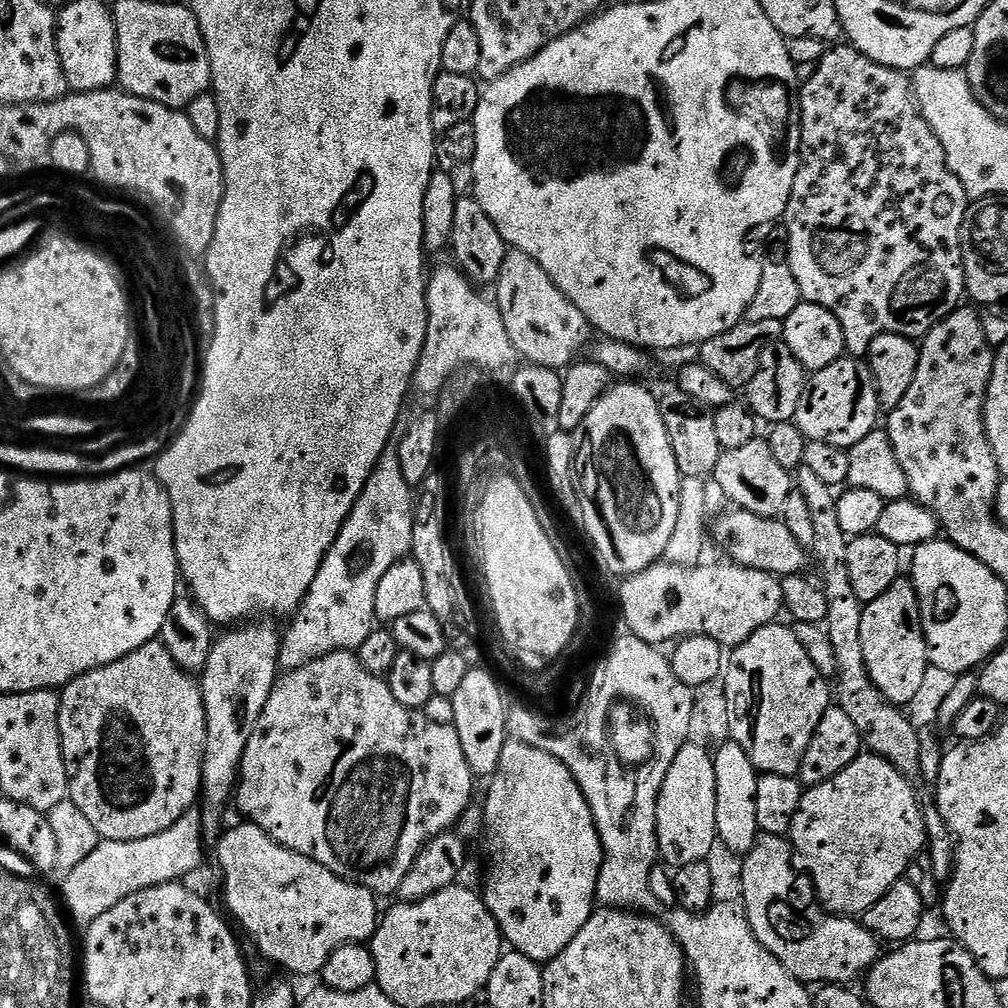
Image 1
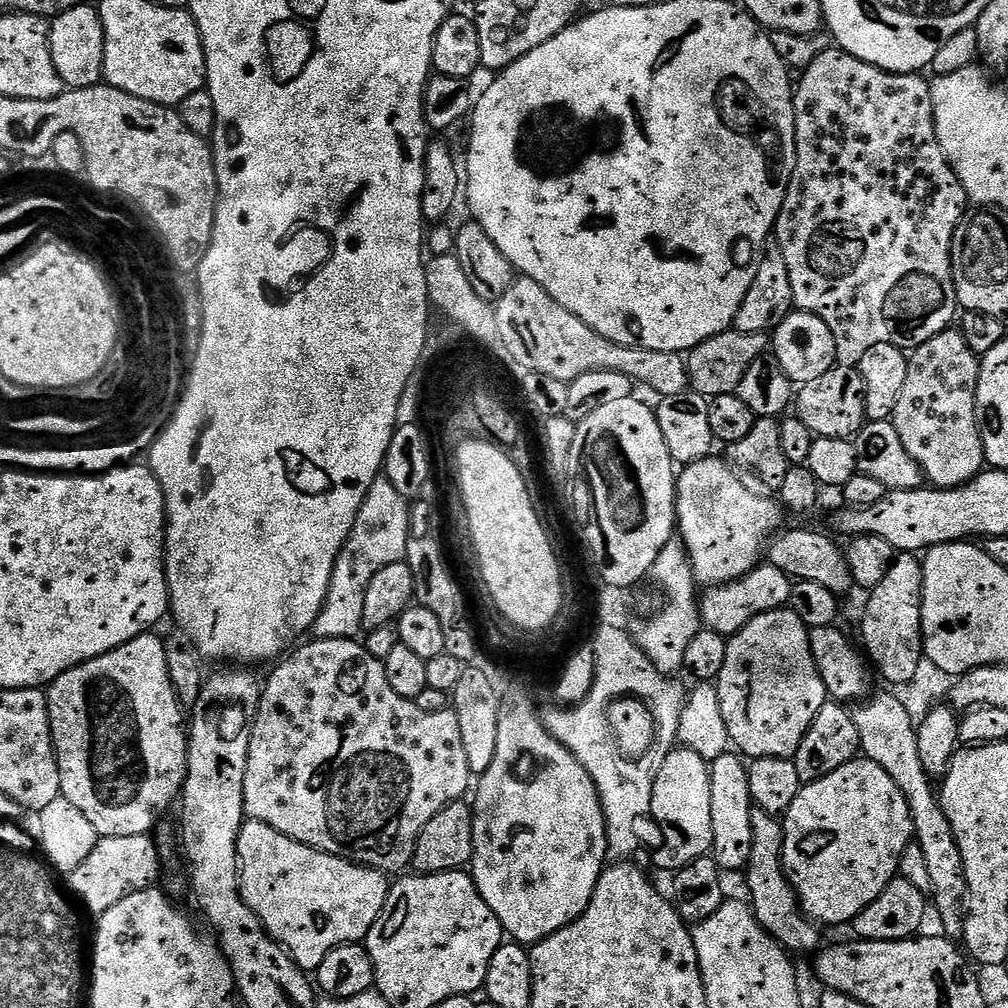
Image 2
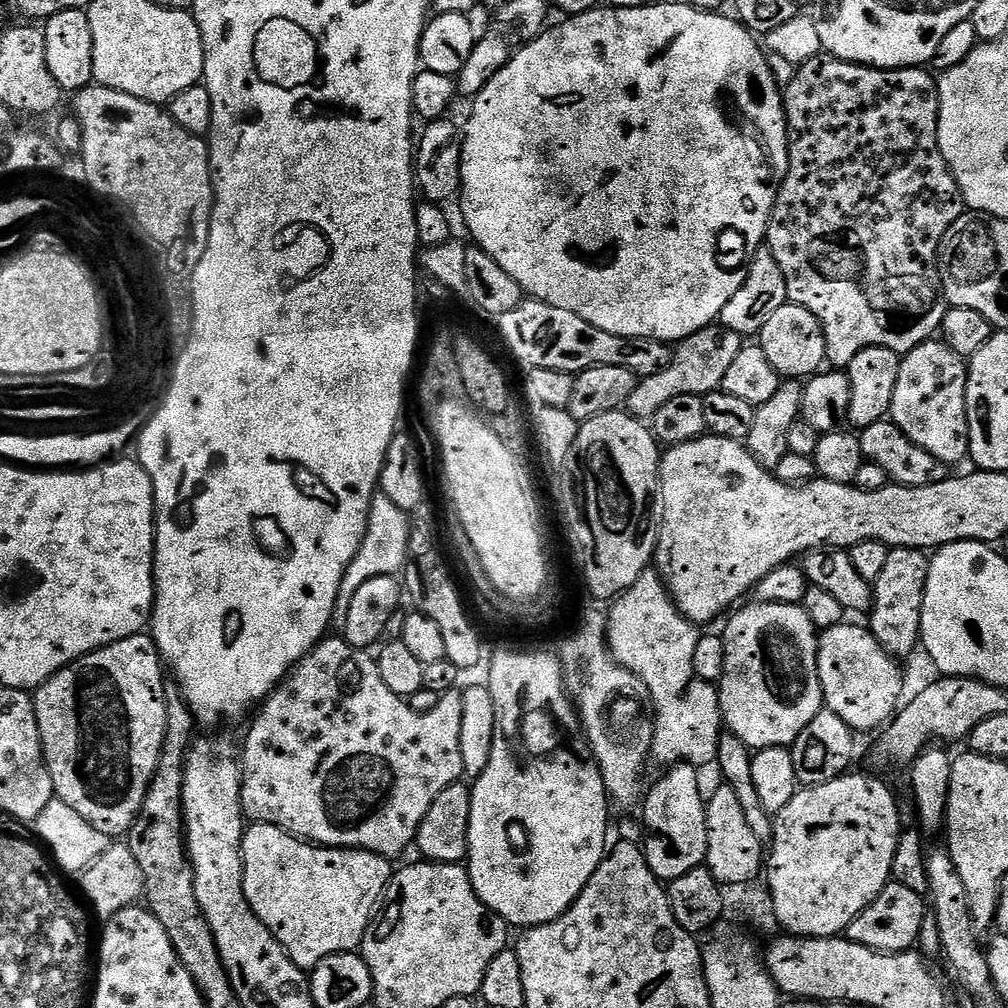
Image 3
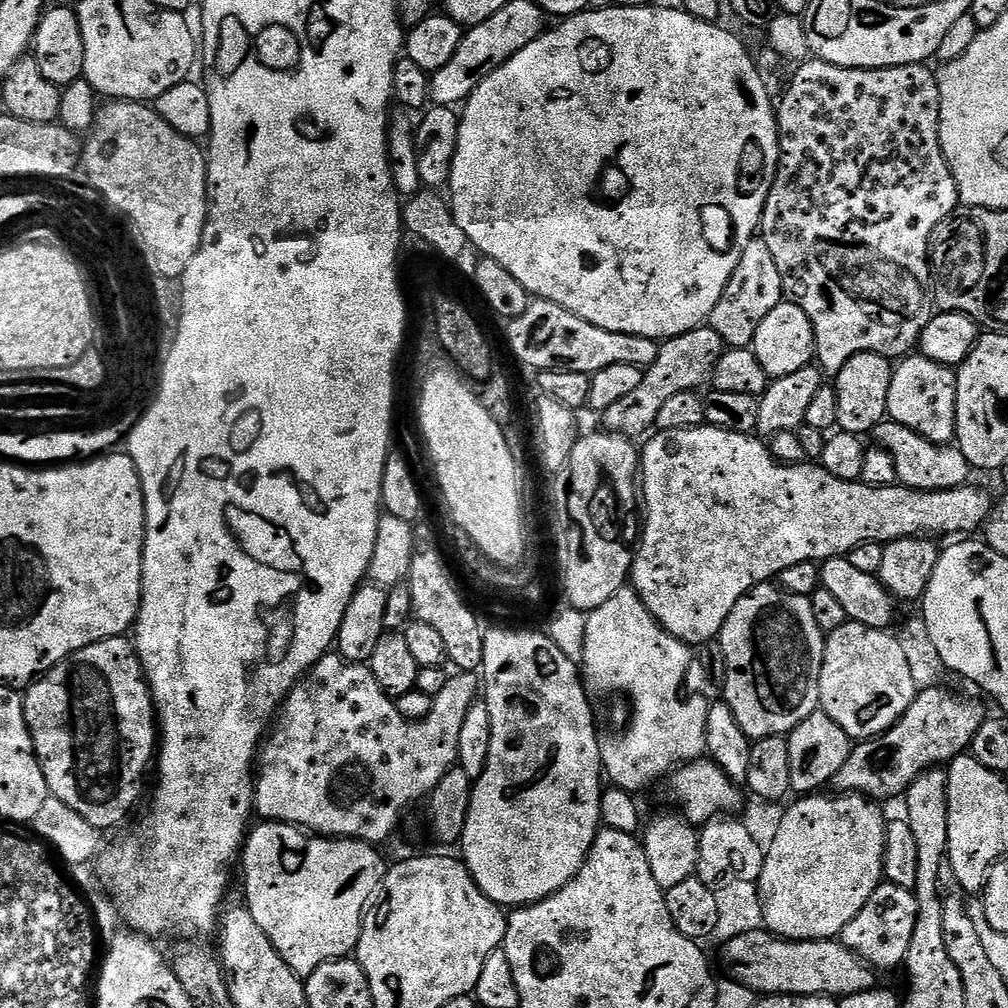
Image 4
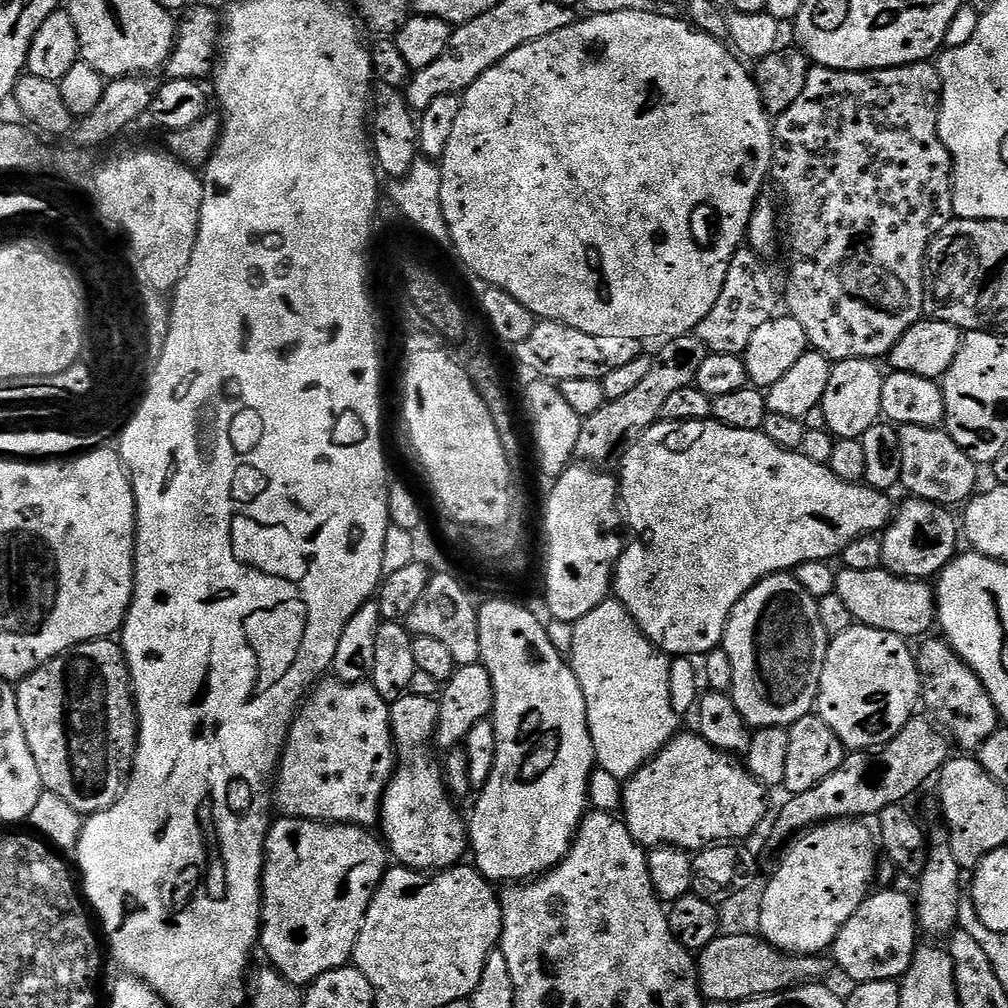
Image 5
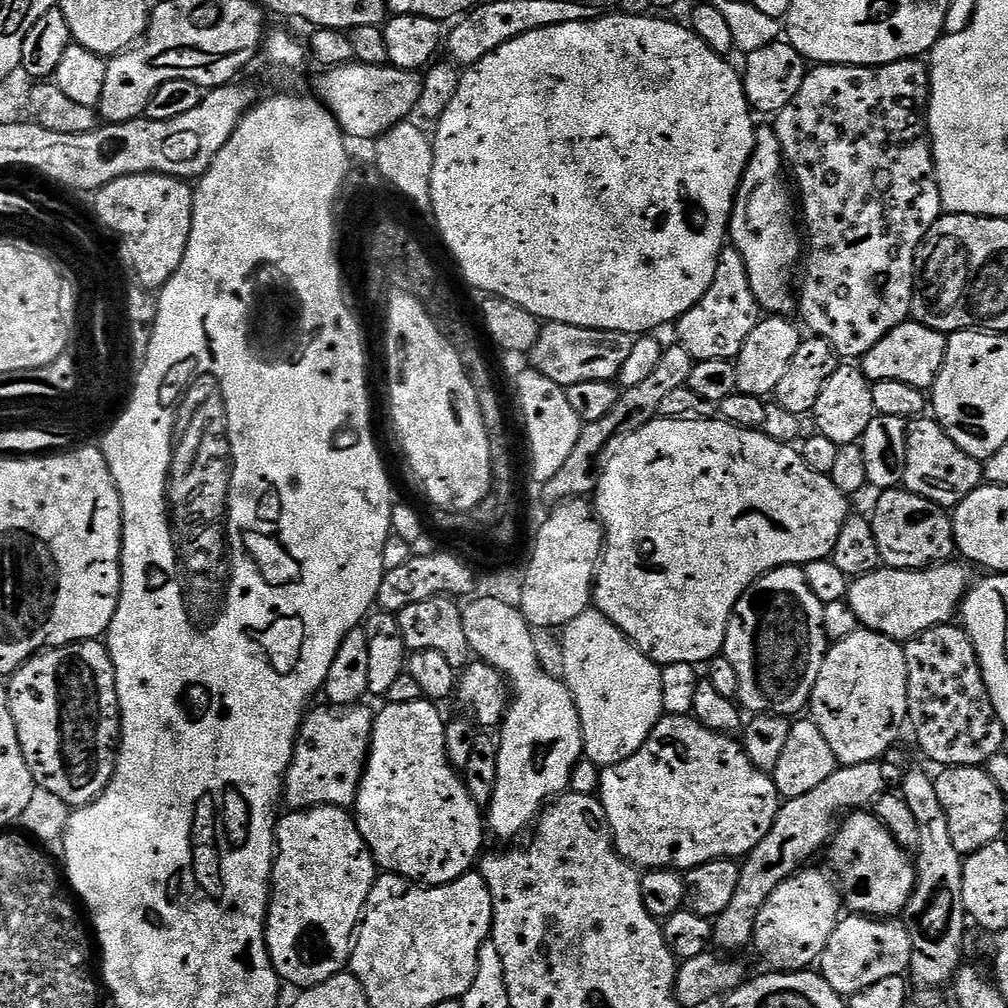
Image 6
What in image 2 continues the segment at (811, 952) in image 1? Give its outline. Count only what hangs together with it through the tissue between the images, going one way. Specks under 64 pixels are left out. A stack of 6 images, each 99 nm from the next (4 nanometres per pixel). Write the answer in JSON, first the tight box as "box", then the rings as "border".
{"box":[746,807,821,953],"border":[[[753,807],[752,829],[754,842],[750,846],[746,881],[749,888],[748,899],[752,913],[756,915],[756,921],[781,948],[789,953],[812,951],[815,953],[821,947],[820,936],[816,933],[819,932],[817,925],[801,912],[796,894],[788,882],[788,877],[784,875],[783,823],[777,817],[766,814],[761,808]]]}

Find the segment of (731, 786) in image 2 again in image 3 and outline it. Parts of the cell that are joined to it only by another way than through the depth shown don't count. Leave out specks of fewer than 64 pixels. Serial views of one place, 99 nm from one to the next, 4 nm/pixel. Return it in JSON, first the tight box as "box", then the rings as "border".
{"box":[706,786,766,886],"border":[[[727,786],[720,789],[706,800],[708,810],[708,858],[706,866],[714,874],[721,886],[731,884],[751,885],[752,880],[759,874],[760,868],[766,864],[766,848],[750,830],[750,822],[746,822],[746,814],[742,814],[742,806],[738,806],[738,794]]]}

